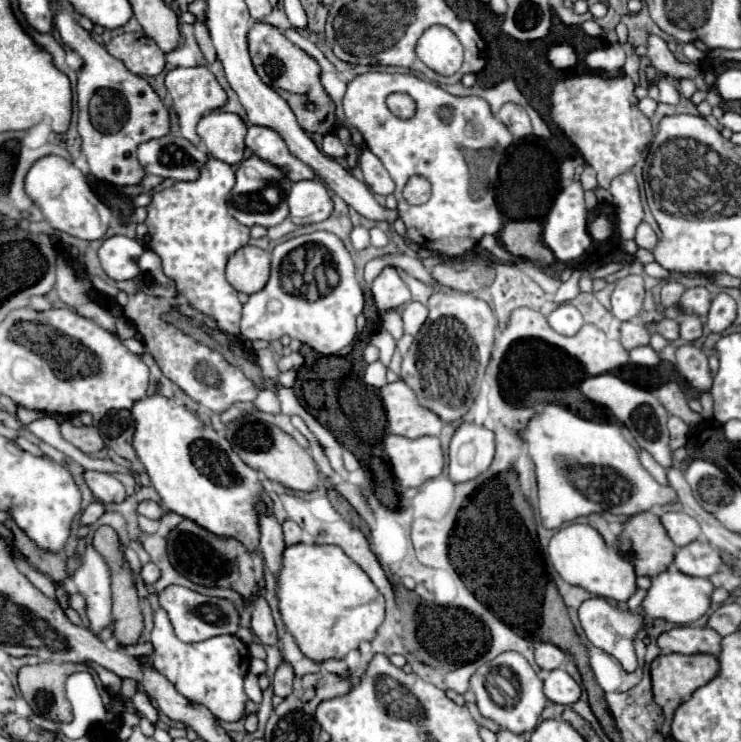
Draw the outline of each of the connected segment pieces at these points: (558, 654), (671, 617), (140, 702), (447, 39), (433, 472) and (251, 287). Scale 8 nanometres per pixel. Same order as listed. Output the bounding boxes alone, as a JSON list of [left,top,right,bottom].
[[536,643,566,671],[640,569,714,625],[130,695,158,725],[416,25,464,75],[384,435,444,489],[226,245,270,293]]

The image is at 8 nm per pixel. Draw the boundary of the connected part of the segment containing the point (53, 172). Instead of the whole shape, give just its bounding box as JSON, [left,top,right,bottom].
[24,155,112,241]

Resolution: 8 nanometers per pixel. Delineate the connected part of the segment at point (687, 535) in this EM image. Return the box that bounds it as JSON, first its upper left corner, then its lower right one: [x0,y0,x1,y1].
[660,511,702,547]

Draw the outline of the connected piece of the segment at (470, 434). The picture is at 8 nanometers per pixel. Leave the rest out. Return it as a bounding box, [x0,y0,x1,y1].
[448,423,494,483]

